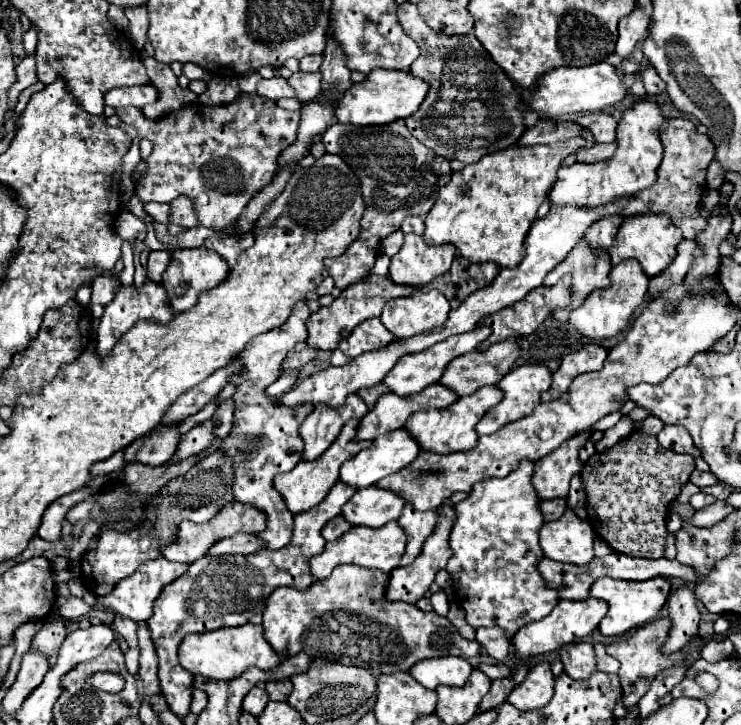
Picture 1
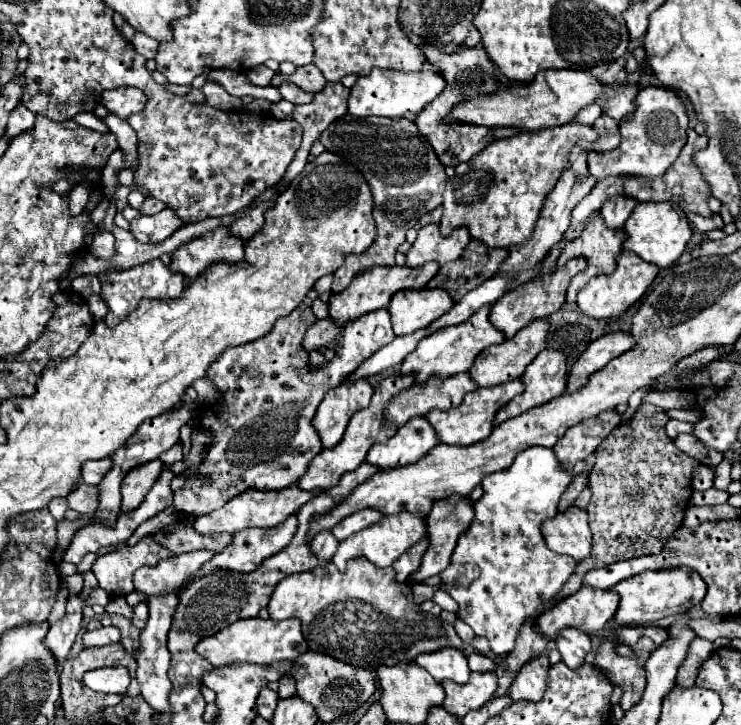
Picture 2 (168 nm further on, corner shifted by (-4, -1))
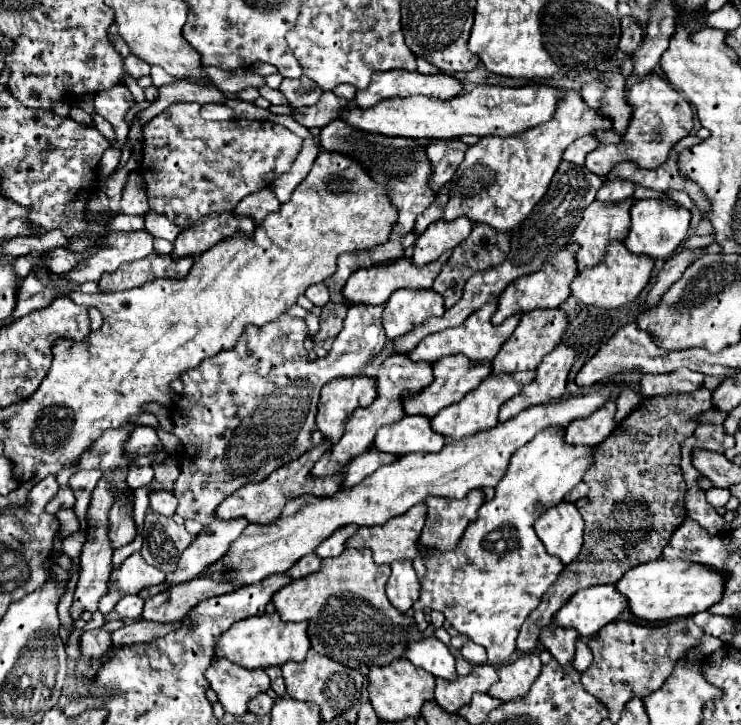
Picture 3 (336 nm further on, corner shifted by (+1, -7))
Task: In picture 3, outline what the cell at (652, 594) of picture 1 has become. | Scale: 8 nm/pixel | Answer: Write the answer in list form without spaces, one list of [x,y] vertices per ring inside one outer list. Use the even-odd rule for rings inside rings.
[[[659,559],[637,569],[627,571],[617,583],[615,589],[623,593],[629,601],[629,611],[643,621],[667,621],[675,617],[689,617],[699,611],[709,609],[721,601],[723,595],[723,575],[703,565],[679,559]]]

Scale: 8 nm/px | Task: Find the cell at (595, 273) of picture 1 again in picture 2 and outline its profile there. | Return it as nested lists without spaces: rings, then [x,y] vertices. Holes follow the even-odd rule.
[[[596,211],[594,215],[588,217],[586,227],[582,229],[582,233],[580,233],[576,239],[572,239],[572,241],[568,241],[568,243],[564,245],[564,249],[562,249],[560,257],[558,257],[558,263],[556,263],[558,267],[564,267],[564,263],[566,263],[568,259],[572,259],[572,257],[584,257],[584,259],[588,261],[588,267],[586,267],[582,273],[578,273],[578,275],[570,281],[568,295],[566,295],[566,301],[568,301],[568,303],[574,303],[574,301],[576,301],[578,289],[582,289],[582,287],[588,283],[588,279],[590,279],[592,275],[600,275],[600,273],[606,273],[606,275],[608,275],[608,273],[614,271],[614,267],[616,267],[616,255],[622,251],[624,239],[626,239],[624,229],[608,229],[606,223],[604,223],[604,219],[602,219],[602,215],[600,215],[600,211]]]

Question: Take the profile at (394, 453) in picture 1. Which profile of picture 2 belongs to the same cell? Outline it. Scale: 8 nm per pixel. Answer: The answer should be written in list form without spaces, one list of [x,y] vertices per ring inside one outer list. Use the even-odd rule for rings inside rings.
[[[412,417],[406,425],[402,425],[394,437],[390,437],[384,445],[376,443],[368,451],[368,463],[378,469],[388,467],[402,467],[414,463],[422,455],[426,455],[432,447],[440,443],[436,431],[426,421],[426,417]]]

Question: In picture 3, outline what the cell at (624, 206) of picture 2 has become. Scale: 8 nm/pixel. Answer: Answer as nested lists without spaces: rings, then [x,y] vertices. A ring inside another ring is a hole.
[[[605,181],[597,193],[597,199],[603,203],[623,203],[633,201],[633,191],[629,181]]]

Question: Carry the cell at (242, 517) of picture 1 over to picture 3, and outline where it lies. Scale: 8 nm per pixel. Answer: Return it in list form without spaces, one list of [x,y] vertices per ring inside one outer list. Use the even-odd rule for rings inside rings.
[[[325,441],[323,445],[319,445],[319,447],[315,447],[313,451],[305,453],[303,457],[291,461],[291,465],[279,467],[279,469],[277,469],[275,473],[271,473],[271,477],[267,477],[265,481],[261,481],[261,483],[249,483],[249,485],[237,489],[231,497],[227,497],[227,499],[219,505],[219,509],[215,511],[215,517],[217,517],[219,521],[247,519],[249,523],[255,523],[255,525],[269,525],[269,523],[273,523],[273,521],[281,515],[281,511],[283,511],[283,507],[287,505],[287,501],[291,501],[291,499],[295,499],[295,497],[301,497],[301,495],[305,495],[305,493],[315,495],[315,497],[331,497],[331,495],[335,495],[337,489],[339,489],[339,481],[343,479],[343,471],[341,471],[339,475],[335,475],[335,477],[323,477],[323,479],[321,479],[321,477],[315,477],[315,479],[313,479],[313,477],[309,475],[313,463],[315,463],[329,447],[331,447],[329,441]]]

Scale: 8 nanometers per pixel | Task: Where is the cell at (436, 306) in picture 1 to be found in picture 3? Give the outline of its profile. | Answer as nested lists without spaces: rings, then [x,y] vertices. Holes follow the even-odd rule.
[[[397,289],[385,303],[383,327],[389,339],[397,339],[429,317],[441,317],[443,313],[443,297],[433,289]]]

